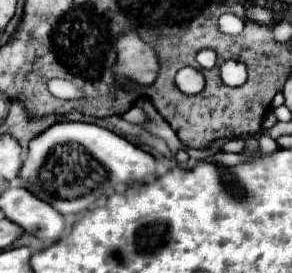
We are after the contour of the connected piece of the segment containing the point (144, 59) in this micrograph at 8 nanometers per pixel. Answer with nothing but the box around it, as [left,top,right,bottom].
[115,32,157,84]

